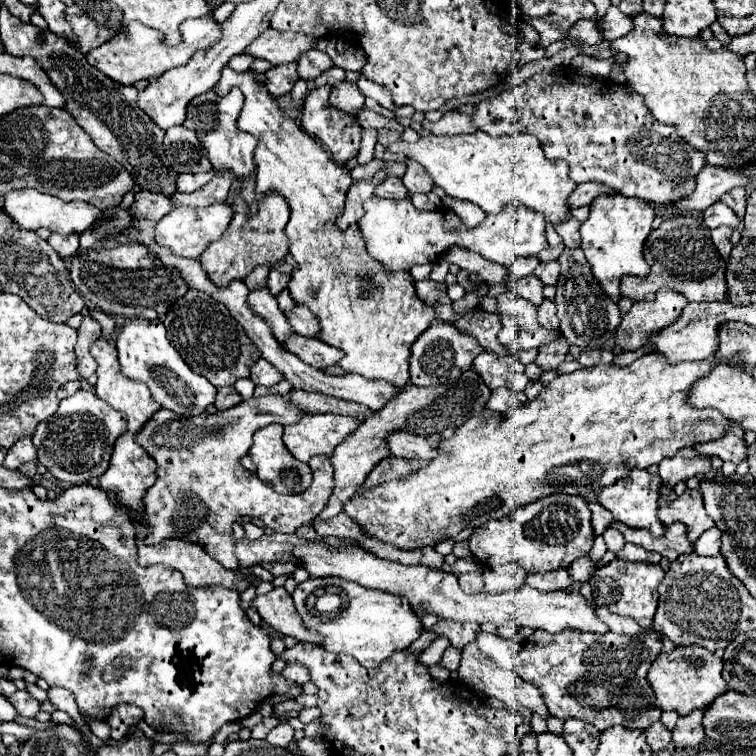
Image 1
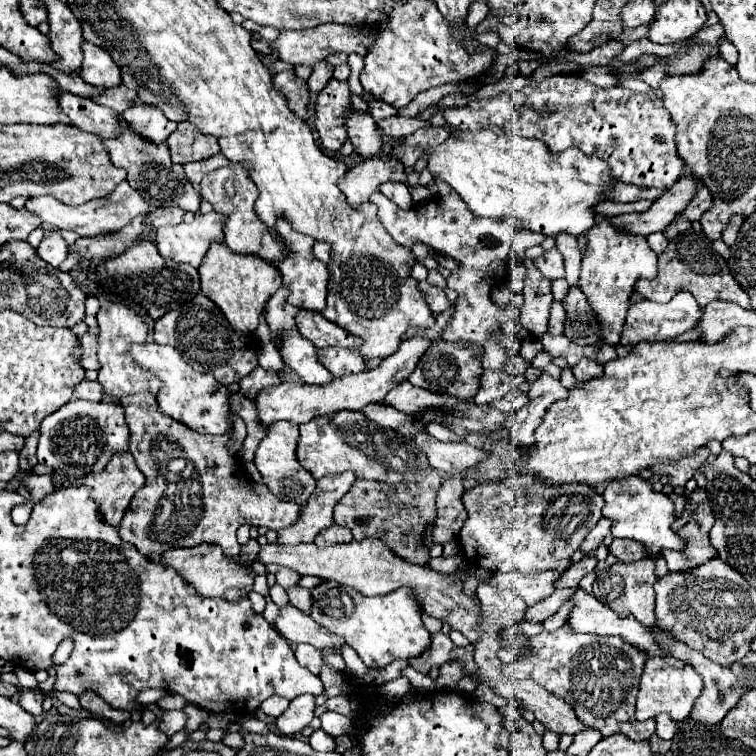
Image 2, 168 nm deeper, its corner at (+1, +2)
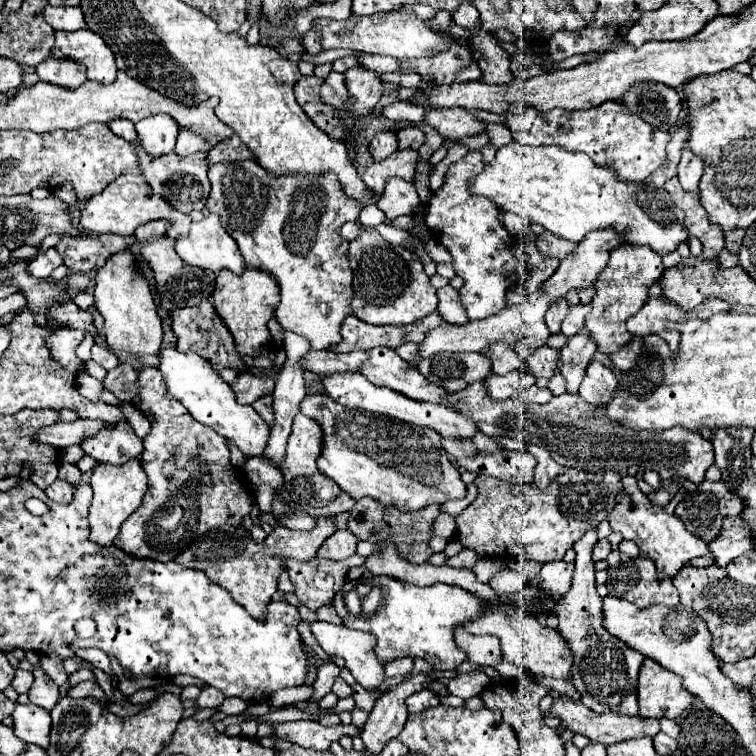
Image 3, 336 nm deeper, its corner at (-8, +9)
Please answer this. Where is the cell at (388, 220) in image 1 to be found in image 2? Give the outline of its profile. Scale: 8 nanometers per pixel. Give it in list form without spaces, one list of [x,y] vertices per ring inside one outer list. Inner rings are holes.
[[[452,190],[450,196],[446,198],[433,198],[428,204],[422,206],[412,206],[408,210],[398,208],[394,202],[390,202],[386,196],[382,196],[380,192],[374,192],[370,196],[370,202],[378,206],[378,220],[382,222],[382,226],[386,228],[386,232],[400,244],[412,250],[414,244],[426,244],[430,246],[434,252],[452,256],[458,262],[458,268],[446,278],[447,287],[458,292],[458,306],[454,312],[454,318],[450,320],[450,324],[446,326],[442,338],[450,340],[450,342],[478,342],[484,348],[484,360],[482,366],[490,368],[490,370],[504,370],[504,362],[506,362],[506,352],[502,350],[500,344],[490,340],[490,332],[492,330],[502,330],[502,324],[507,320],[517,319],[520,311],[516,307],[500,307],[496,306],[490,300],[490,288],[498,287],[501,283],[506,283],[508,279],[507,260],[510,256],[511,246],[514,244],[516,232],[520,230],[518,220],[516,218],[480,218],[476,214],[470,214],[468,206],[462,202],[462,198],[458,198],[458,194]]]

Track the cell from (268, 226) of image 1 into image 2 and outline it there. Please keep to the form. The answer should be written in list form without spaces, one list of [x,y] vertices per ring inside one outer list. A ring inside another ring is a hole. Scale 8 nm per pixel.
[[[214,242],[210,246],[198,274],[202,292],[224,312],[226,320],[230,320],[232,326],[242,332],[256,330],[266,298],[270,298],[270,294],[274,294],[274,290],[278,290],[282,284],[282,274],[276,266],[254,254],[236,254],[224,242]]]

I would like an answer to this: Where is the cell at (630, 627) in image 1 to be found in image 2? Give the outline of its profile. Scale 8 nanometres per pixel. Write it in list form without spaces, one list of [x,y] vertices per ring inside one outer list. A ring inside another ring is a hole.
[[[662,634],[662,644],[660,646],[666,652],[670,652],[670,656],[678,658],[680,662],[688,662],[690,666],[694,666],[694,670],[704,680],[704,690],[698,696],[698,700],[696,700],[696,704],[694,704],[694,708],[690,712],[690,718],[696,720],[696,722],[700,722],[700,724],[718,724],[728,714],[728,710],[732,710],[736,706],[736,700],[744,694],[746,688],[738,682],[738,678],[728,668],[724,668],[724,666],[716,664],[716,662],[710,662],[708,658],[704,658],[702,654],[698,654],[696,650],[692,650],[690,646],[686,646],[680,640],[670,640],[670,638],[666,638],[666,634]]]

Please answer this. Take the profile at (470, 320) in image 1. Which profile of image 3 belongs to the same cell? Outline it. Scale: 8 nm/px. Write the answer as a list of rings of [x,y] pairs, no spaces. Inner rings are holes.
[[[543,345],[539,347],[539,351],[531,355],[531,359],[527,359],[527,365],[535,377],[551,379],[557,369],[557,359],[559,359],[559,351]]]

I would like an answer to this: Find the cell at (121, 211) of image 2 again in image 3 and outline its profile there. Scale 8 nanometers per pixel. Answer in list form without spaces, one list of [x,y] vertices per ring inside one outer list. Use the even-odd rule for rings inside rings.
[[[123,175],[115,179],[101,195],[95,195],[95,199],[87,203],[87,207],[81,211],[81,229],[87,233],[115,233],[127,237],[133,235],[139,225],[155,219],[165,219],[171,223],[169,235],[173,239],[187,235],[191,227],[191,215],[173,209],[163,197],[155,195],[141,175]]]

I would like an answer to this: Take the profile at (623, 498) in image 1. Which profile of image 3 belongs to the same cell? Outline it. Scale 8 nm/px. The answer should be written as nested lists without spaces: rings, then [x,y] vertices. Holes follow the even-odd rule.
[[[623,477],[625,491],[619,495],[615,509],[609,513],[609,523],[613,531],[619,531],[623,539],[629,539],[637,543],[637,547],[645,553],[645,557],[653,559],[657,565],[657,577],[659,581],[667,577],[675,577],[691,559],[709,555],[709,545],[701,539],[695,539],[685,527],[683,521],[679,521],[675,515],[667,515],[663,507],[655,507],[647,495],[637,487],[635,477]]]

